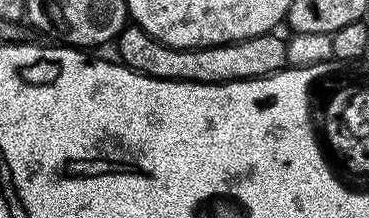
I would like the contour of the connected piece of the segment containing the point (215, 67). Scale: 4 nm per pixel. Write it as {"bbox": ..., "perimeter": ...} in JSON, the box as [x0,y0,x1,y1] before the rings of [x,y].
{"bbox":[115,24,286,82],"perimeter":[[[129,24],[115,39],[118,54],[116,57],[129,70],[168,82],[242,82],[252,78],[265,78],[286,69],[286,39],[279,35],[280,33],[270,32],[251,36],[242,42],[228,42],[222,46],[176,50],[174,46],[152,38],[142,26]]]}

